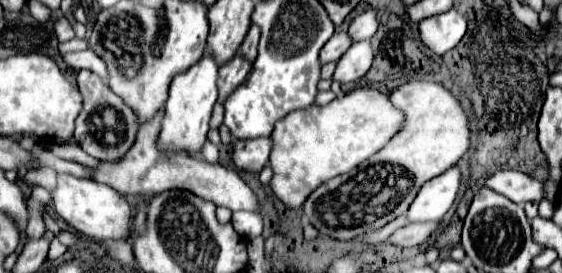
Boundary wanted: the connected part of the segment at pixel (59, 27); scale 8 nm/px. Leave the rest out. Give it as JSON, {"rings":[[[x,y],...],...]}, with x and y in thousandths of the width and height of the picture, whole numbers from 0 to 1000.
{"rings":[[[109,59],[109,66],[101,66],[98,73],[98,125],[109,139],[105,154],[119,154],[119,147],[126,147],[130,132],[133,132],[133,117],[130,117],[130,103],[123,95],[123,81]]]}

